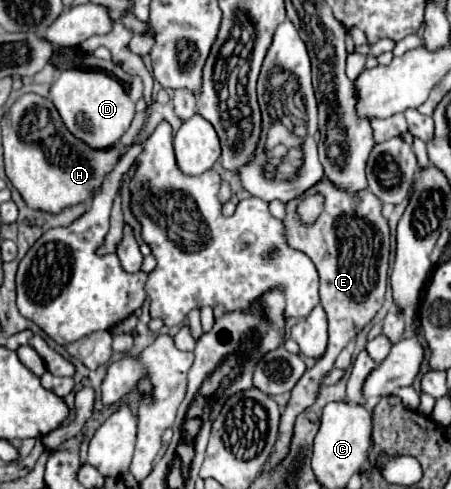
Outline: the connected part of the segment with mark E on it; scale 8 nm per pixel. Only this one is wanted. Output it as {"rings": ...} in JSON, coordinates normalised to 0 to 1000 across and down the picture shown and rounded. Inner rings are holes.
{"rings":[[[718,366],[714,374],[705,374],[701,382],[685,387],[667,403],[643,411],[643,415],[634,415],[634,431],[639,431],[639,436],[634,436],[634,444],[630,444],[630,460],[634,460],[639,497],[643,497],[643,505],[652,505],[652,509],[678,517],[678,521],[696,534],[696,542],[701,542],[701,550],[705,550],[705,558],[710,558],[710,620],[714,620],[714,628],[718,628],[718,636],[723,636],[723,644],[727,644],[727,665],[732,665],[727,681],[732,681],[732,693],[727,693],[727,714],[723,714],[723,722],[710,730],[710,738],[705,738],[692,755],[683,755],[683,759],[670,767],[665,783],[656,783],[656,791],[647,796],[643,820],[639,820],[639,828],[634,828],[625,853],[621,853],[621,894],[616,894],[616,902],[612,902],[612,922],[608,922],[608,926],[599,930],[599,939],[590,943],[585,963],[603,963],[608,955],[616,955],[616,951],[630,943],[630,935],[643,926],[643,906],[647,906],[647,894],[652,894],[652,861],[656,861],[656,853],[661,853],[674,836],[683,836],[683,832],[705,816],[710,787],[714,787],[718,771],[741,755],[741,738],[745,738],[749,722],[754,722],[772,701],[785,701],[785,697],[789,697],[789,689],[794,689],[794,681],[803,677],[803,669],[812,669],[812,665],[829,652],[834,636],[838,636],[838,632],[847,628],[847,620],[851,620],[856,571],[860,571],[860,521],[865,521],[865,468],[860,468],[860,456],[856,456],[856,448],[847,444],[843,427],[847,427],[847,415],[843,415],[816,387],[812,387],[812,391],[798,391],[798,399],[772,399],[767,391],[754,391],[754,387],[736,382],[736,374],[727,374],[723,366]],[[692,397],[714,399],[714,403],[718,403],[718,427],[714,427],[714,436],[710,436],[710,444],[701,448],[696,460],[674,460],[674,456],[661,448],[656,423],[661,423],[661,415],[667,413],[670,403],[681,403],[681,399]]]}

